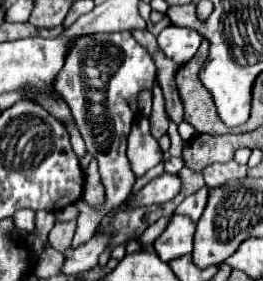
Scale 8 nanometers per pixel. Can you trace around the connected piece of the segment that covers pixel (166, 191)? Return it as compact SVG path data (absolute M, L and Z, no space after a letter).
M161 174L155 180L151 180L149 184L145 184L139 192L135 192L129 198L129 206L151 206L151 204L163 204L169 202L181 188L179 176L173 174Z

